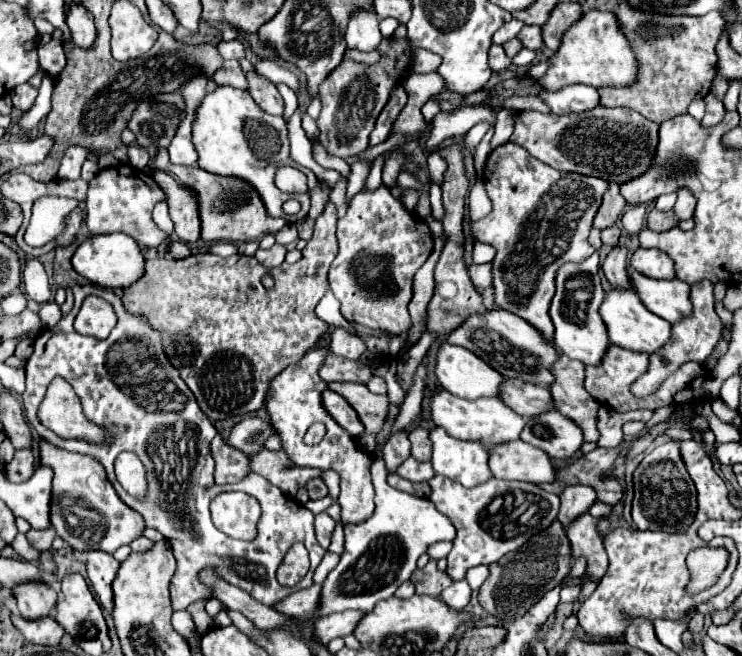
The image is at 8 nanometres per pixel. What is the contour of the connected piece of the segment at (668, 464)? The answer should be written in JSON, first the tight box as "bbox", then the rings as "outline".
{"bbox":[633,442,697,530],"outline":[[[665,442],[653,452],[645,454],[641,464],[633,472],[633,522],[639,530],[685,530],[697,512],[697,492],[693,480],[683,464],[677,442]]]}

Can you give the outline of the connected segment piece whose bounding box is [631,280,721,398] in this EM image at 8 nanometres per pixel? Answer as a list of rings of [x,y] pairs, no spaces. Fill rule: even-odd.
[[[701,280],[697,284],[691,284],[691,302],[693,302],[693,314],[681,318],[681,322],[675,322],[671,326],[671,338],[665,346],[661,346],[661,350],[655,350],[649,356],[649,370],[637,378],[637,382],[633,382],[631,390],[633,394],[637,394],[637,398],[647,398],[649,394],[653,394],[653,390],[657,390],[657,386],[661,386],[661,382],[665,382],[667,374],[673,374],[673,370],[679,370],[685,362],[697,362],[703,364],[709,354],[713,352],[719,336],[721,336],[721,320],[715,314],[715,300],[713,300],[713,284],[709,280]]]

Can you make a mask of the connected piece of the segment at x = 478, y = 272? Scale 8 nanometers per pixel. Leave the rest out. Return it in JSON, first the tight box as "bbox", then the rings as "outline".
{"bbox":[469,264,491,290],"outline":[[[491,264],[469,266],[469,278],[477,290],[485,290],[491,286]]]}

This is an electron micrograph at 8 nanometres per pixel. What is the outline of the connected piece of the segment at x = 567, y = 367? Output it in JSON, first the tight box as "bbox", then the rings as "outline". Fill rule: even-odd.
{"bbox":[549,350,599,442],"outline":[[[557,350],[557,362],[553,362],[553,384],[549,386],[555,410],[577,422],[577,426],[583,430],[585,442],[597,442],[599,430],[597,430],[597,408],[599,402],[593,400],[589,394],[585,394],[583,388],[583,370],[585,364],[577,362],[573,358],[565,358],[561,350]]]}

